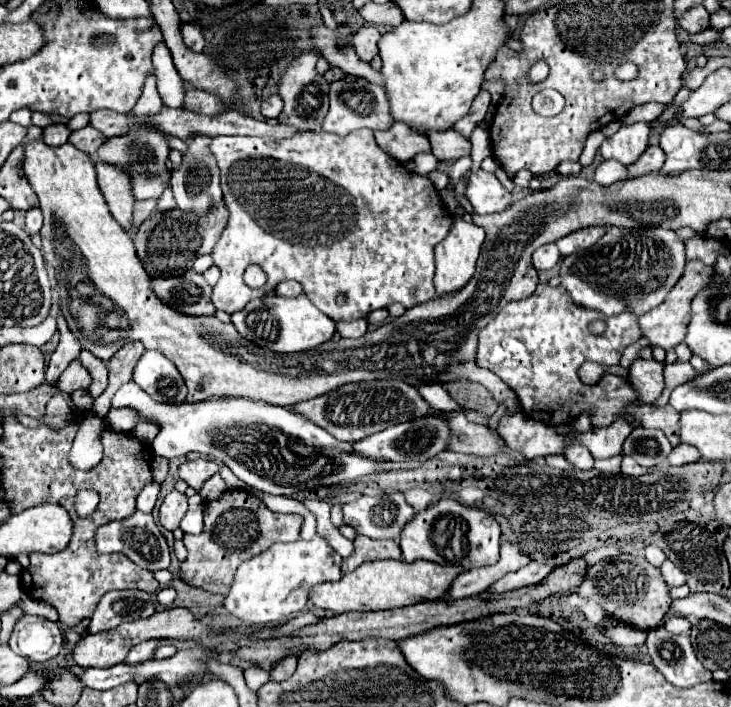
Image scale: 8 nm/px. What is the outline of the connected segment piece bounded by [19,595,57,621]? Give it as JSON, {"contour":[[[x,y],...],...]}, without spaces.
{"contour":[[[27,595],[21,597],[19,607],[23,607],[23,611],[29,613],[29,615],[39,615],[39,617],[45,617],[49,621],[57,621],[57,611],[51,605],[43,603],[43,601],[35,601],[35,599],[27,597]]]}

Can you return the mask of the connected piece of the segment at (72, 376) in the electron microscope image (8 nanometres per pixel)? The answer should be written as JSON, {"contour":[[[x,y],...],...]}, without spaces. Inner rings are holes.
{"contour":[[[71,361],[71,365],[61,373],[57,389],[65,393],[73,393],[75,389],[87,389],[91,385],[91,375],[79,361]]]}

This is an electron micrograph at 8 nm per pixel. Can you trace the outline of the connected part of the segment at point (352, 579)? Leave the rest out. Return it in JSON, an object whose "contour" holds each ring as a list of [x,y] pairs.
{"contour":[[[371,561],[363,563],[351,573],[345,573],[335,583],[319,583],[311,589],[309,603],[333,611],[333,613],[345,613],[345,611],[383,611],[393,607],[405,607],[421,601],[435,601],[439,599],[451,585],[451,581],[461,573],[461,567],[455,565],[435,565],[431,561]]]}

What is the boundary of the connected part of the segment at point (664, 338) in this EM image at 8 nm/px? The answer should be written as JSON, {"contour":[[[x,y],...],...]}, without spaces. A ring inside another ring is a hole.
{"contour":[[[689,261],[687,267],[685,267],[685,273],[679,279],[679,283],[675,283],[675,287],[669,291],[667,299],[661,303],[661,307],[653,307],[651,311],[639,315],[641,333],[649,341],[651,347],[661,347],[661,349],[669,351],[669,349],[673,349],[675,345],[679,345],[683,341],[683,337],[687,333],[691,299],[697,295],[697,291],[701,291],[707,285],[711,275],[713,275],[713,267],[707,267],[701,261]]]}

